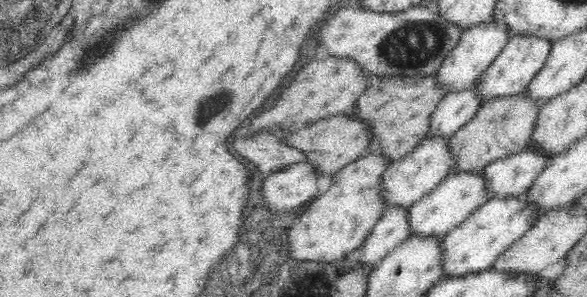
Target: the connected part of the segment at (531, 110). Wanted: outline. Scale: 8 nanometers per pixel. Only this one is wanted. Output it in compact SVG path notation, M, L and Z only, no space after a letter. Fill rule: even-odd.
M523 93L497 98L479 106L475 116L460 130L451 135L447 141L447 151L452 158L449 172L478 173L490 162L511 157L526 151L531 140L532 129L539 106L523 95Z

